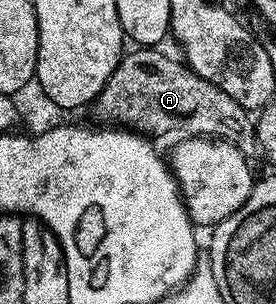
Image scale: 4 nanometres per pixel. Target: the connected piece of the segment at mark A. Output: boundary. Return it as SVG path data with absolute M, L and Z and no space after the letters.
M135 47L124 52L123 60L93 102L100 122L110 123L144 135L175 133L189 137L213 137L227 141L237 151L251 155L259 149L256 122L237 99L225 95L221 87L201 79L182 60L174 61L155 47Z

